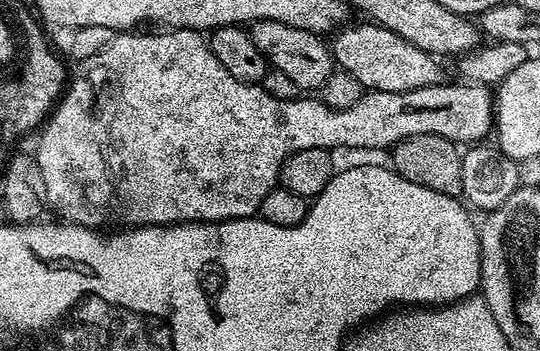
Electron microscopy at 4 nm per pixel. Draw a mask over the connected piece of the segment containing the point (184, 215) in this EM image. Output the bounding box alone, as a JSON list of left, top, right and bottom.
[34,27,494,229]

